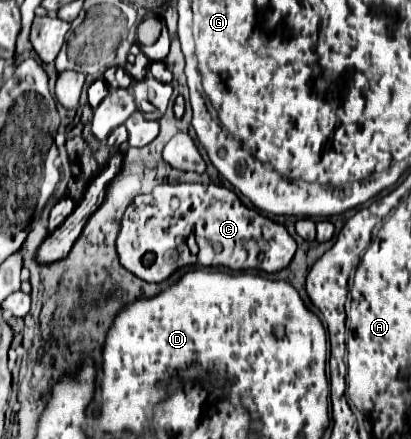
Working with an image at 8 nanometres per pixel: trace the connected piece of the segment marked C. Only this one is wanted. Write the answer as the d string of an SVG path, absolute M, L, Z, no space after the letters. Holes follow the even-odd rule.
M213 183L159 185L147 195L137 195L123 215L121 231L117 237L117 253L121 265L147 283L161 283L169 279L177 269L187 265L277 273L291 263L295 251L297 243L287 233L285 225L275 223L255 209L245 207L233 191ZM191 235L199 247L199 253L195 255L187 247L187 239ZM145 253L155 255L149 267L143 265Z

